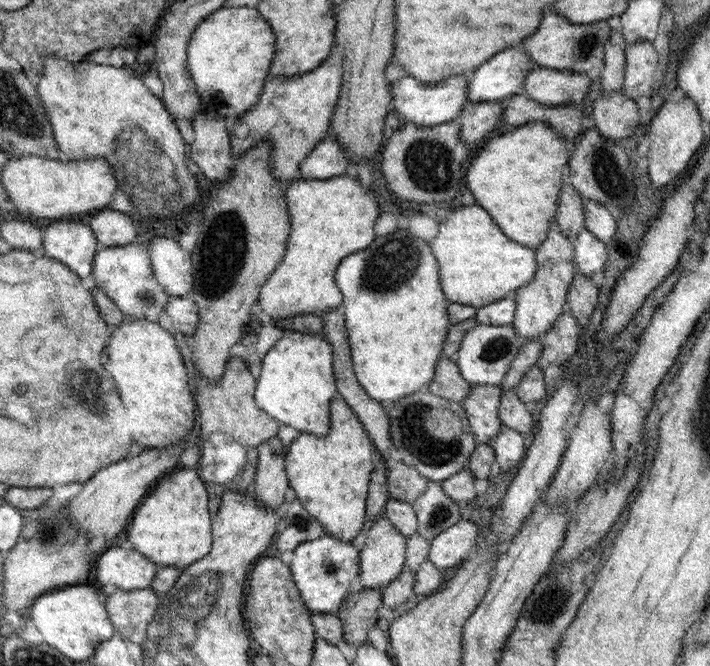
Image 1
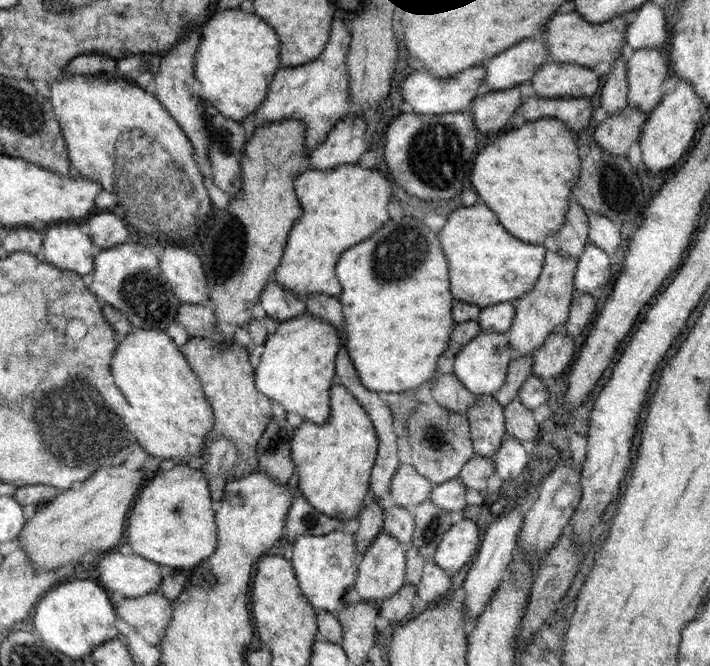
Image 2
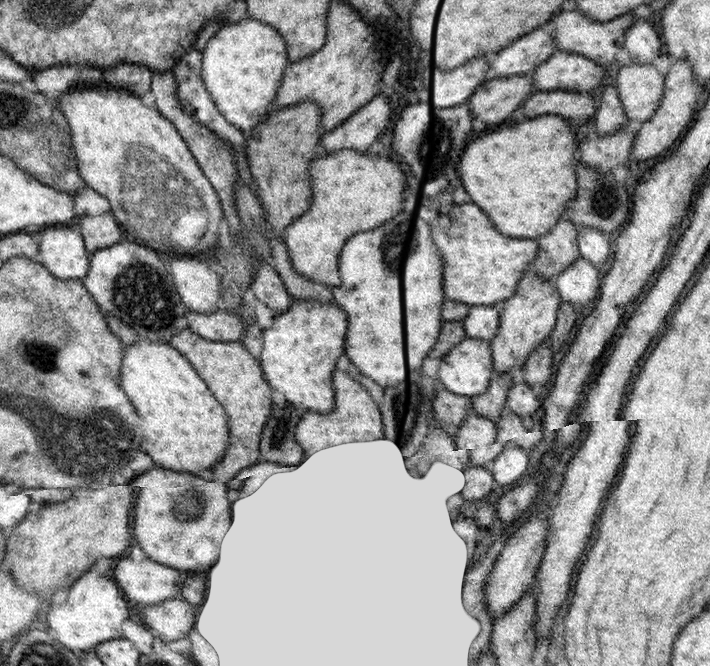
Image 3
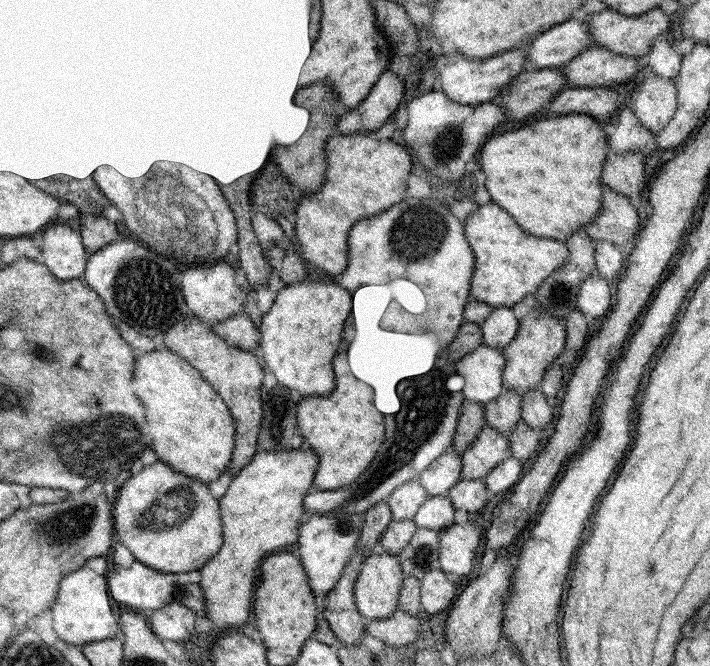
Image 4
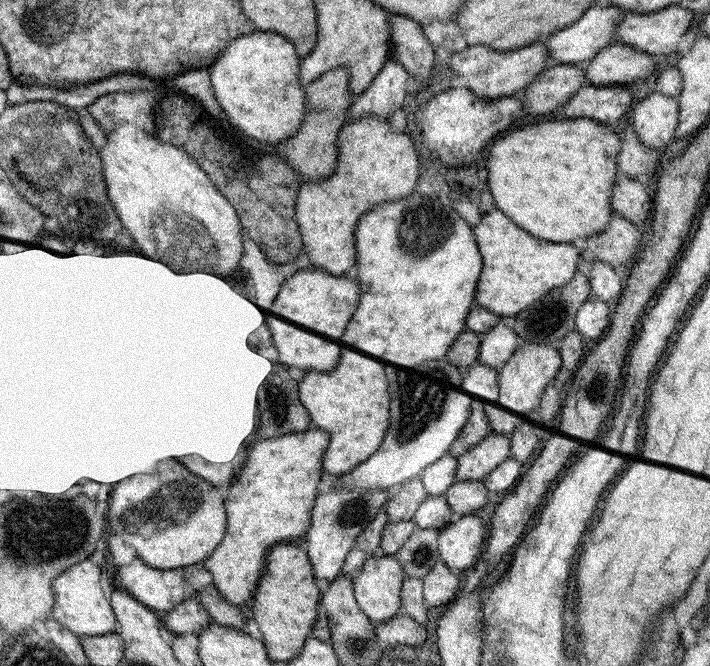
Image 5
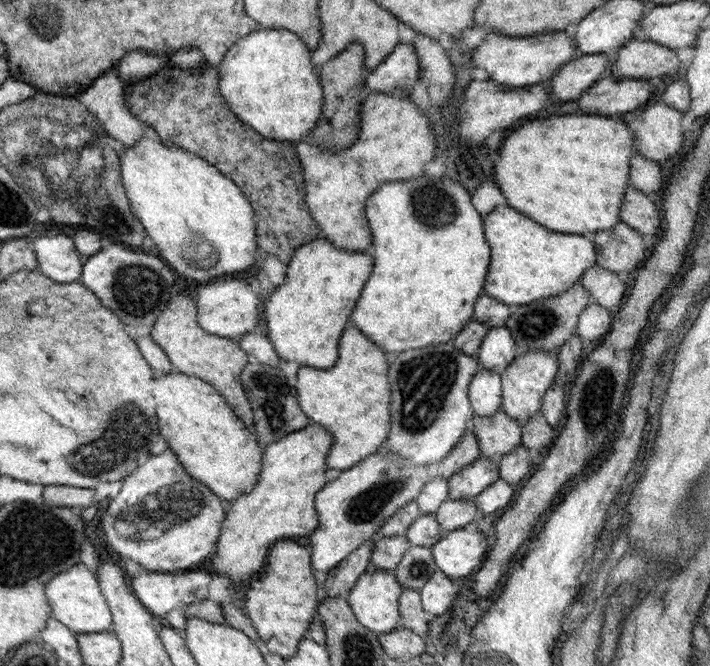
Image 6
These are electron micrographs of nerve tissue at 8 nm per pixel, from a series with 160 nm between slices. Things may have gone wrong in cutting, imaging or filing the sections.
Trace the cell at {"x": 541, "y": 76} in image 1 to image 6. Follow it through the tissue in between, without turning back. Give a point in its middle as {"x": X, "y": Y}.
{"x": 639, "y": 58}

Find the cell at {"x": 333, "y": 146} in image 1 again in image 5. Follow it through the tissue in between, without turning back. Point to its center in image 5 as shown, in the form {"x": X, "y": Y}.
{"x": 385, "y": 96}

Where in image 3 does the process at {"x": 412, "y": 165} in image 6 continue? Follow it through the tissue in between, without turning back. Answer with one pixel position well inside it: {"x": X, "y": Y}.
{"x": 353, "y": 192}

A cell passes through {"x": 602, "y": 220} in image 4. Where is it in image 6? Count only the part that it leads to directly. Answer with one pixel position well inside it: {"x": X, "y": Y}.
{"x": 620, "y": 250}

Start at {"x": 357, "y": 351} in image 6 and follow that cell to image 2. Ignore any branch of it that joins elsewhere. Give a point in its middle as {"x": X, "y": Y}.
{"x": 335, "y": 460}

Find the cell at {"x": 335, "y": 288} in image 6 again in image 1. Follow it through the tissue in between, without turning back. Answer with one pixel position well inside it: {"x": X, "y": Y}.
{"x": 297, "y": 382}

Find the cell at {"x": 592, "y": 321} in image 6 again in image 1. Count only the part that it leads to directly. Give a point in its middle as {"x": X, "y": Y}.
{"x": 590, "y": 255}

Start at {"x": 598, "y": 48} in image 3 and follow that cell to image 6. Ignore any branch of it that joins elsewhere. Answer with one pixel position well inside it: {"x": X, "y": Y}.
{"x": 676, "y": 26}

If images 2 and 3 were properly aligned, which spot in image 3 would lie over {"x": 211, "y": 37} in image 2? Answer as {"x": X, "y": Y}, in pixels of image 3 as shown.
{"x": 209, "y": 39}

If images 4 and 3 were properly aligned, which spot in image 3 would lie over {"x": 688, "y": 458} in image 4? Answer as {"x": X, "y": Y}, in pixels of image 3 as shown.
{"x": 691, "y": 457}

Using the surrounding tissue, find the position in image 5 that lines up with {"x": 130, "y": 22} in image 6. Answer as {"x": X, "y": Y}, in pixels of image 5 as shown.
{"x": 128, "y": 27}

